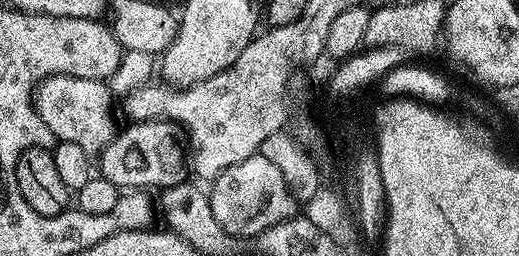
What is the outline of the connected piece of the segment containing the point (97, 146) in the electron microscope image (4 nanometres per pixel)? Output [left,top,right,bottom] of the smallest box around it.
[32,71,116,155]

